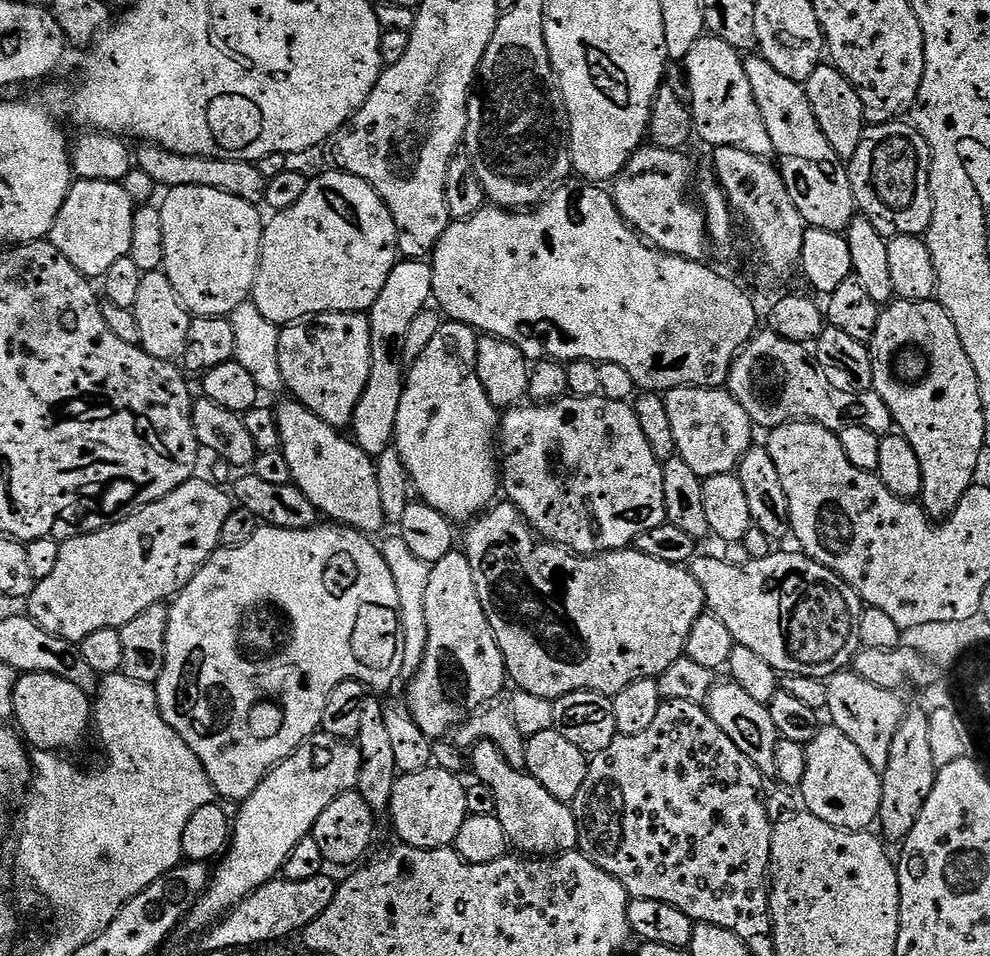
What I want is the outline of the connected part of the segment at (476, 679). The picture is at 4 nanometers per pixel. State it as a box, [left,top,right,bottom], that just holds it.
[407,550,506,738]

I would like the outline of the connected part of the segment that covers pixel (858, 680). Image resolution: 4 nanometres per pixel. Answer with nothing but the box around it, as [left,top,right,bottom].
[826,670,906,773]

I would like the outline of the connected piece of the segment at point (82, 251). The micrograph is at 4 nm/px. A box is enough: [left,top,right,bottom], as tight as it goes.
[50,179,133,278]

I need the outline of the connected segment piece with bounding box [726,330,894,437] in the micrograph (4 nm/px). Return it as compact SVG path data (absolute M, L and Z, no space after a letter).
M771 330L757 331L745 344L732 364L726 388L750 414L757 429L771 430L795 420L810 420L837 434L846 426L862 426L862 430L882 437L894 428L890 406L878 393L846 394L846 390L837 390L805 345L790 342Z

